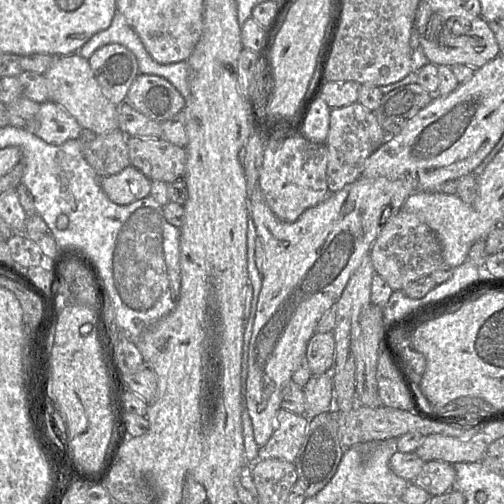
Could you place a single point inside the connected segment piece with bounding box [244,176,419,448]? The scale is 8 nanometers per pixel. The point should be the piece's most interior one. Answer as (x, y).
(307, 264)

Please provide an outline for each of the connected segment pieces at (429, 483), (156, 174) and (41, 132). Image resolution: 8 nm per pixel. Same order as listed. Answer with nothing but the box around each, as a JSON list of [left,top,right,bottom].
[[413,460,456,496],[128,137,186,183],[31,100,83,145]]

